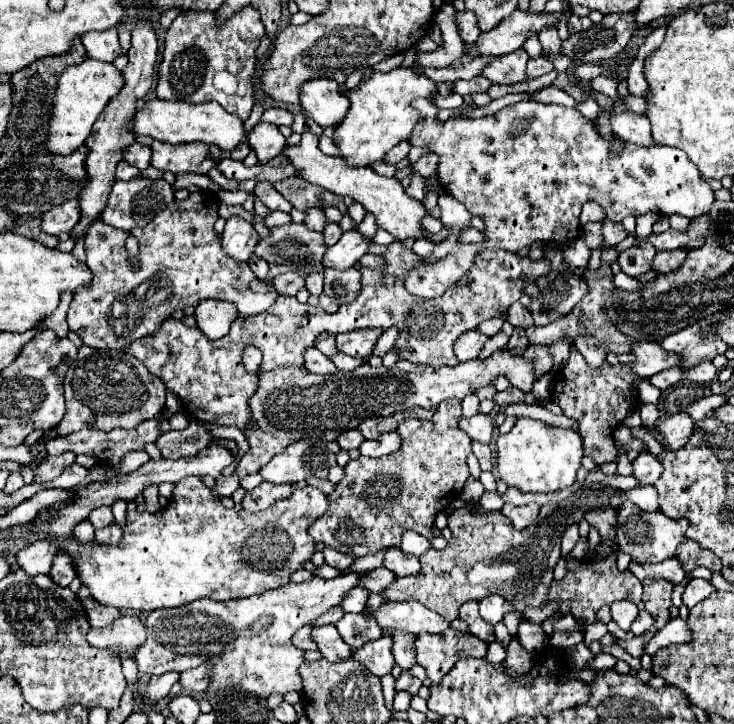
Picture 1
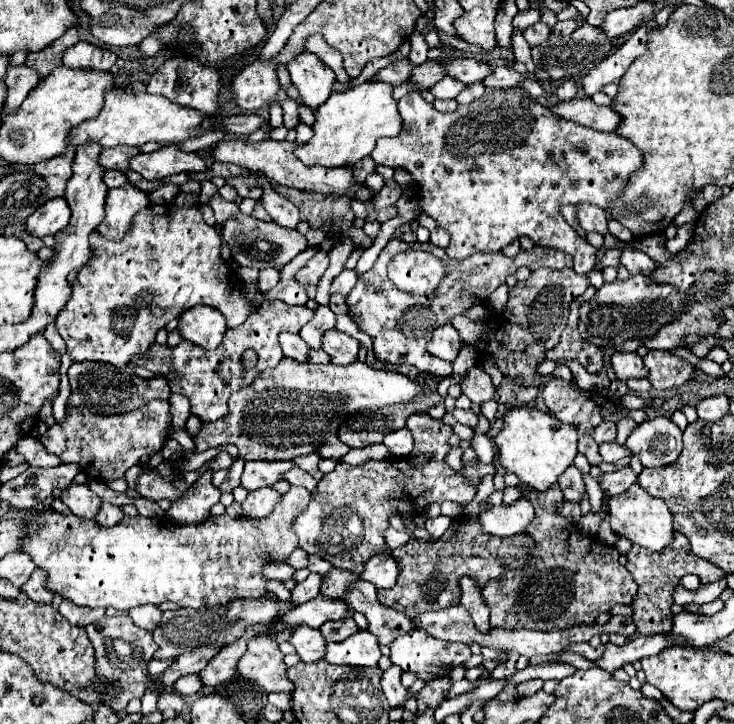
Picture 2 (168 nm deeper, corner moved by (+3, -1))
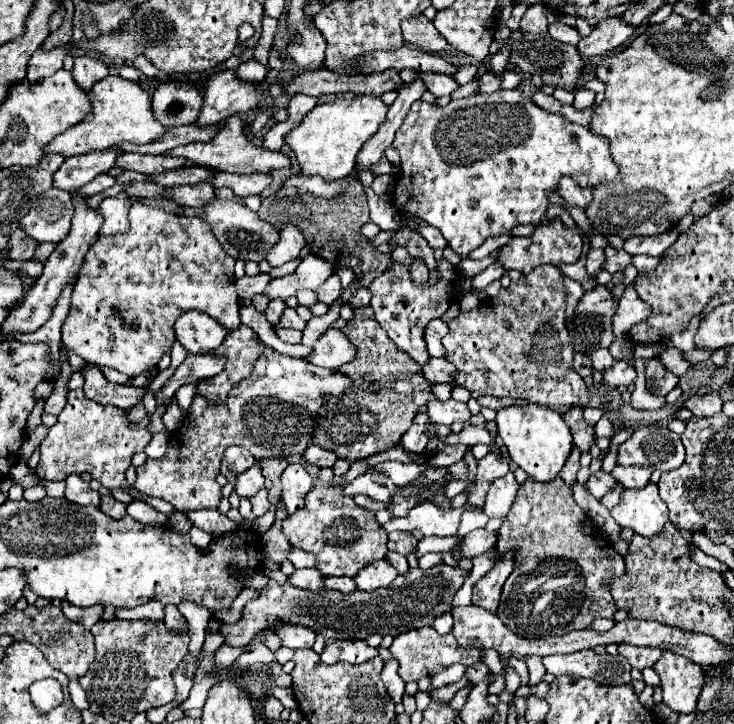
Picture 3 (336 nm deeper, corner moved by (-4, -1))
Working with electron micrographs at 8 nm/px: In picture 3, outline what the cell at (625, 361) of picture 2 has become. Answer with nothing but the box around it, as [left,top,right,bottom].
[602,362,636,388]

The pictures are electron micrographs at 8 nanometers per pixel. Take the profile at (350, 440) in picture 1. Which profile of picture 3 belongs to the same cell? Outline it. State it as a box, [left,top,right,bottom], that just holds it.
[302,446,336,468]

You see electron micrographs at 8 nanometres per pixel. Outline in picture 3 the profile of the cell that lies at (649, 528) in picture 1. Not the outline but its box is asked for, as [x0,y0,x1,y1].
[610,484,668,538]

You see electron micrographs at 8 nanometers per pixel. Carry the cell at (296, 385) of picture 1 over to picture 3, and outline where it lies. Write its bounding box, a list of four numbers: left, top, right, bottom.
[136,346,352,510]

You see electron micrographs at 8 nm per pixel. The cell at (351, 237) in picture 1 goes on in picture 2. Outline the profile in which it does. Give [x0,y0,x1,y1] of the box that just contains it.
[295,250,329,284]

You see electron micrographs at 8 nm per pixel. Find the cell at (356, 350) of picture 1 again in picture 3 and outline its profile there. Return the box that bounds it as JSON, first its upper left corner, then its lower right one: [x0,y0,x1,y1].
[304,330,356,368]

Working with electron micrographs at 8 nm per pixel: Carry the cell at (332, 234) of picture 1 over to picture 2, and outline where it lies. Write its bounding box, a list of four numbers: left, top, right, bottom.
[265,246,319,304]

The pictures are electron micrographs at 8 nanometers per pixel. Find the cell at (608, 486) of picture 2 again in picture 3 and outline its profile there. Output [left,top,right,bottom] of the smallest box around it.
[586,470,616,500]

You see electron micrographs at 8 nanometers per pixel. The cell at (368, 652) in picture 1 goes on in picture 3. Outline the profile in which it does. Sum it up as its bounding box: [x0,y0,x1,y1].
[320,640,378,664]

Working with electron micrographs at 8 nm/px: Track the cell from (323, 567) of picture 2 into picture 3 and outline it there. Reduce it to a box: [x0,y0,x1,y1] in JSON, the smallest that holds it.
[286,548,316,568]

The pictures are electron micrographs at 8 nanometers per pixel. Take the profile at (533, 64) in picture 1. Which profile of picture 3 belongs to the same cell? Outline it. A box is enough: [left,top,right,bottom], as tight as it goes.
[478,72,502,94]

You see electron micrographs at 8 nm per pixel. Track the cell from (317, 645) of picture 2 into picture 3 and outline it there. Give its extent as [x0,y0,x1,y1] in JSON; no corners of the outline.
[276,624,314,650]

